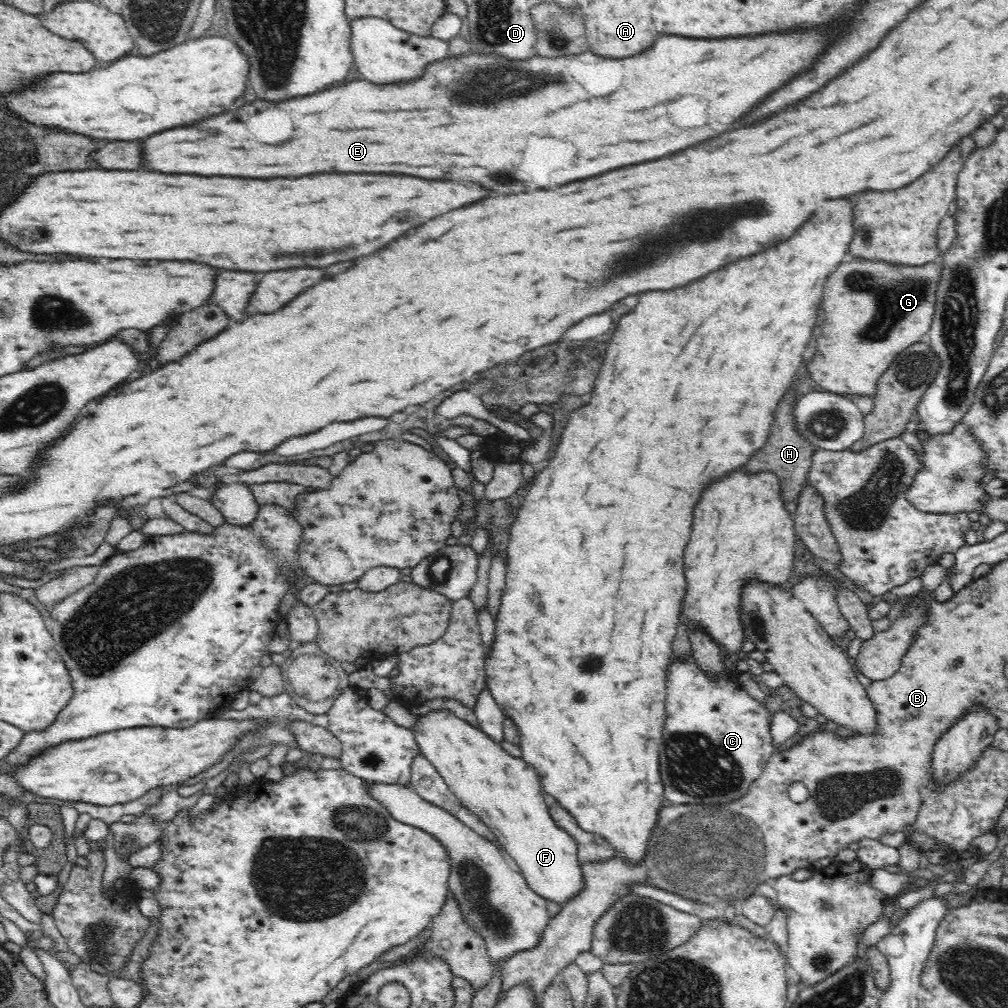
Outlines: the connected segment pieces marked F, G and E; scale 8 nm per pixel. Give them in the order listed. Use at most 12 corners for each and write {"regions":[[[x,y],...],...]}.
{"regions":[[[452,711],[411,730],[531,890],[582,892],[536,768]],[[856,260],[830,278],[826,392],[876,396],[936,316],[939,262]],[[818,34],[446,58],[155,133],[150,172],[494,194],[728,132]]]}

